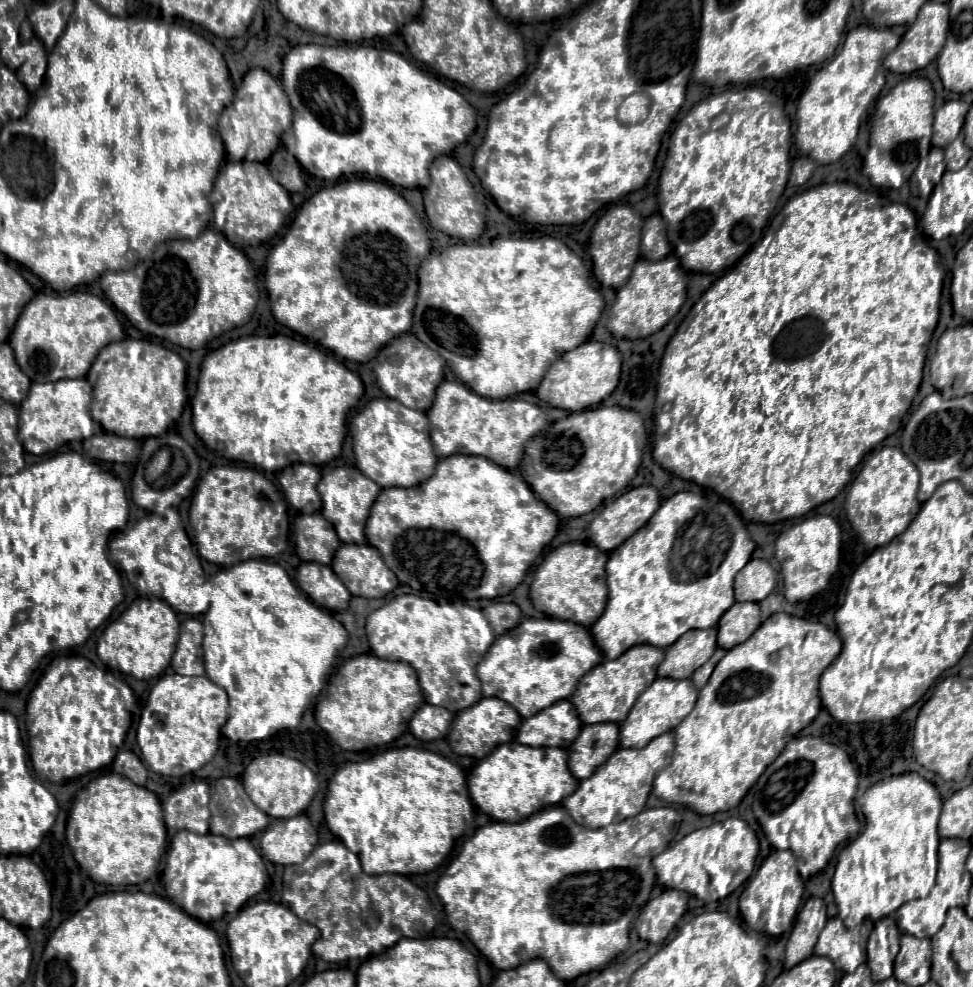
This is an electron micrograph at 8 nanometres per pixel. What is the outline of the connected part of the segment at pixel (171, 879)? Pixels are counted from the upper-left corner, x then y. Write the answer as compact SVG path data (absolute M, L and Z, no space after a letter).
M180 830L172 838L162 880L168 898L176 906L200 922L214 922L224 914L240 911L252 896L264 888L268 872L250 838L230 840L214 834L200 836Z

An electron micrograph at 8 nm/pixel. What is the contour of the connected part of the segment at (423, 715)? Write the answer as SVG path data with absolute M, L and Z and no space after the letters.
M424 704L412 718L410 730L416 738L424 742L432 742L438 738L444 738L450 730L450 724L454 720L454 714L448 712L442 706L434 704Z

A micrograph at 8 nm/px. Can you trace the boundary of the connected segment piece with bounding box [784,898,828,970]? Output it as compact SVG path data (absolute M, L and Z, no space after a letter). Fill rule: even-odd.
M810 898L802 906L786 944L786 960L784 960L786 970L812 956L814 944L818 940L818 934L826 926L826 920L828 920L826 906L820 898Z

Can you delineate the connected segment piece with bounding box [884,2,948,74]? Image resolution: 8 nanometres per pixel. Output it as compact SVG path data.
M926 2L920 8L918 20L906 30L906 36L902 36L898 48L892 54L888 54L888 58L884 60L884 66L890 72L898 72L898 74L910 74L920 68L926 68L940 54L940 50L946 42L946 32L948 32L948 4Z

